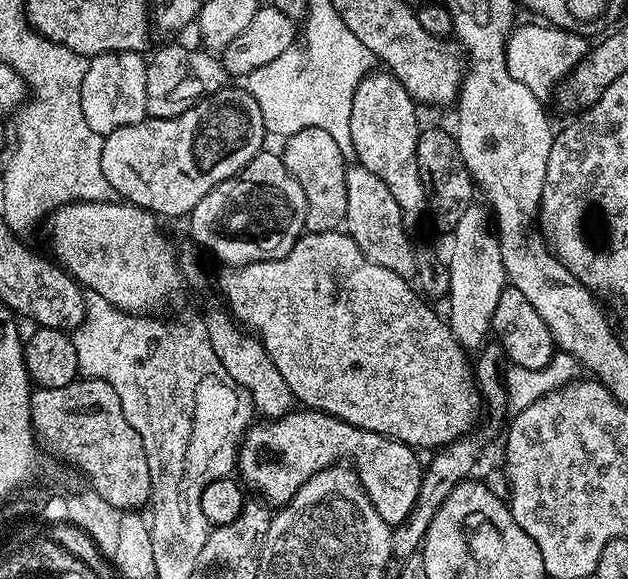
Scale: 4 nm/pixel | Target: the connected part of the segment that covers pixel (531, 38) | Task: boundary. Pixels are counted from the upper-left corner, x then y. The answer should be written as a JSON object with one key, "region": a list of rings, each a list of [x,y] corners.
{"region":[[[543,21],[532,22],[536,23],[522,24],[523,22],[521,22],[519,25],[513,26],[512,32],[508,34],[508,42],[504,44],[504,52],[510,77],[514,77],[514,81],[522,81],[522,85],[526,85],[526,89],[530,89],[530,93],[534,93],[534,97],[544,101],[547,100],[547,95],[552,90],[553,94],[572,74],[572,68],[582,62],[590,50],[590,43],[585,36],[577,35],[575,31],[563,31],[559,25],[549,25]]]}

